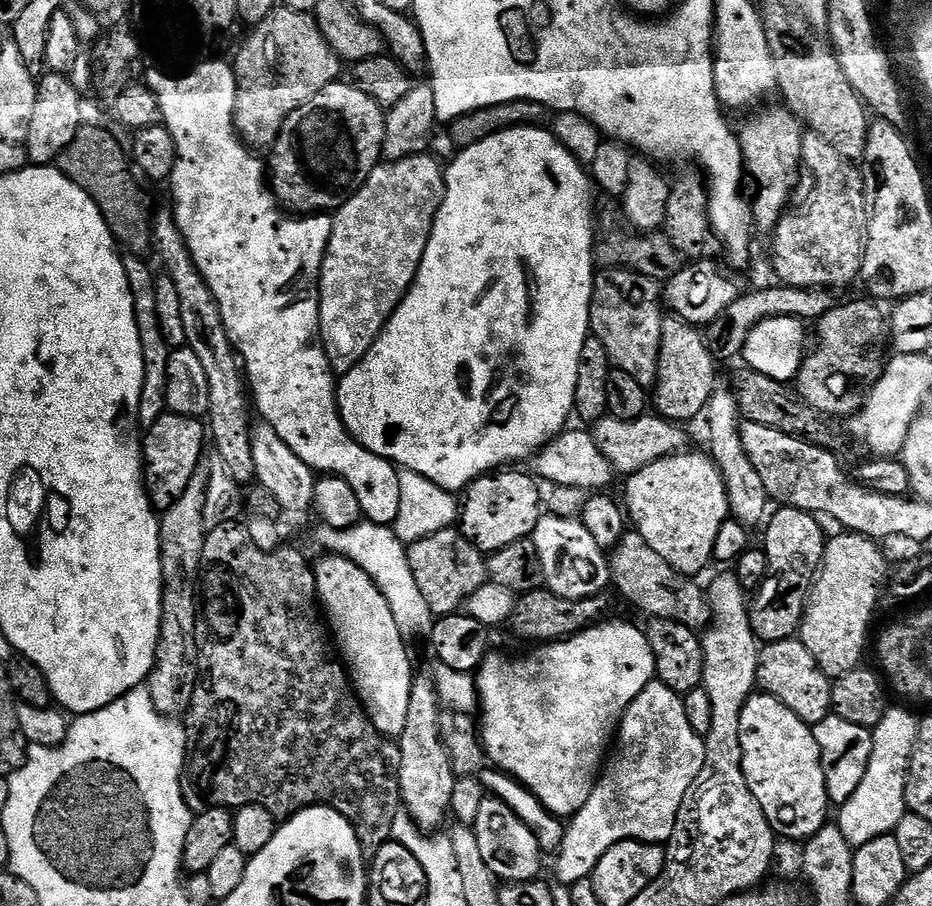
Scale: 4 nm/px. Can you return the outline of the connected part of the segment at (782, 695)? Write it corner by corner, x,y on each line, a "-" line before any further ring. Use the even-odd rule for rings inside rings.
799,638
779,640
764,644
760,649
760,661
756,671
756,687
765,696
778,698
806,725
822,722
822,718
833,715
832,680
818,666
814,654
806,650

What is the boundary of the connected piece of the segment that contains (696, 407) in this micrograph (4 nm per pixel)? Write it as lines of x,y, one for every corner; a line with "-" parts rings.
671,314
665,315
662,322
662,346
660,347
660,373
656,376
654,385
654,408
665,420
673,422
685,422
692,420
696,415
703,413
708,407
713,392
718,387
716,381
717,357
714,355
705,333
697,325
686,322
686,318
680,318

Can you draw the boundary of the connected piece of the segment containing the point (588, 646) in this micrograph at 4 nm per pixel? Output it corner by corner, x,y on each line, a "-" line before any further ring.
607,620
597,622
590,628
583,628
580,632
575,632
573,636
566,637
565,640
541,643
539,646
533,647
536,649
529,656
512,657
489,654
485,656
483,664
475,673
476,689
480,695
478,727
482,733
487,759
501,772
508,772
516,779
521,780
536,795
538,802
542,802
542,806
546,806
546,810
550,810
561,818
571,818
578,810
582,810
582,806
586,806
590,794
596,788
601,771
605,767
606,757
619,733
620,723
626,710
634,702
634,698
638,698
638,694
642,694
642,690
646,690
646,686
656,680
654,650
650,650
647,631
643,627
635,628
634,625
627,624
624,620

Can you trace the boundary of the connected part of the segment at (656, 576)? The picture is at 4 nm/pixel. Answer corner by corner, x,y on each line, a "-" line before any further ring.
635,530
625,531
624,537
619,540
615,548
610,552
610,567
612,570
611,583
616,584
616,588
633,604
636,608
641,608
645,612
645,617
657,620
658,618
666,618
672,622
682,622
682,626
690,626
697,630
707,629
712,623
712,608
708,605
708,593
703,587
696,585
695,579
684,576
678,570
674,570
674,566
670,566
670,562
666,562
666,558
662,558
662,554
657,554
650,546
650,542
646,542
646,538
642,538
642,534

